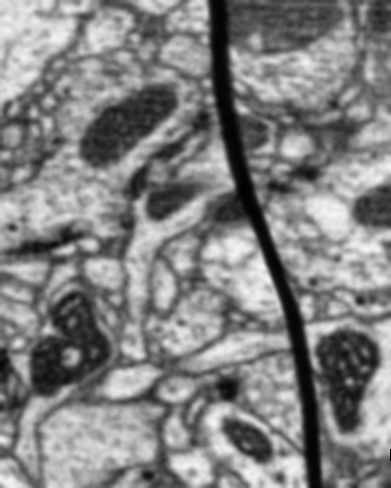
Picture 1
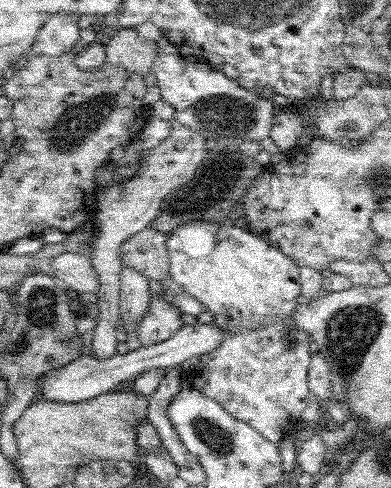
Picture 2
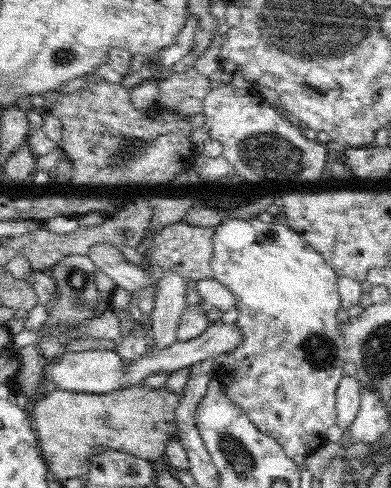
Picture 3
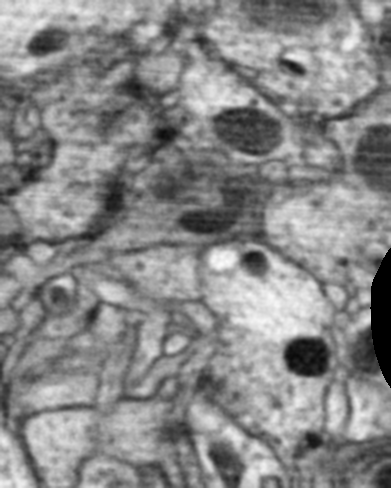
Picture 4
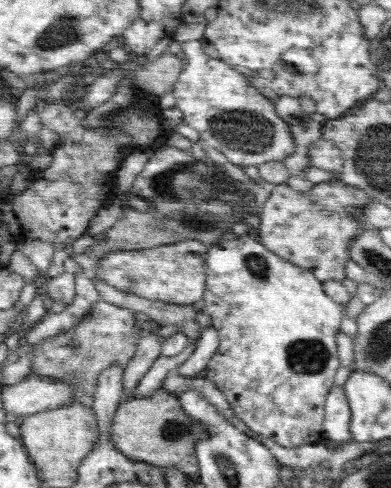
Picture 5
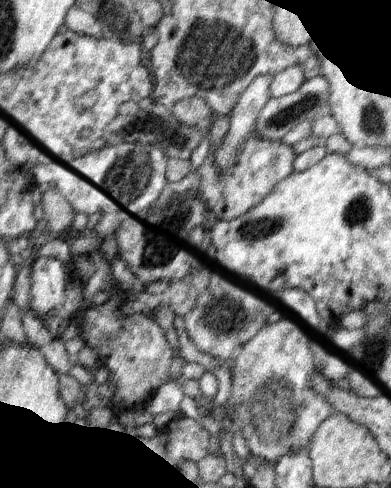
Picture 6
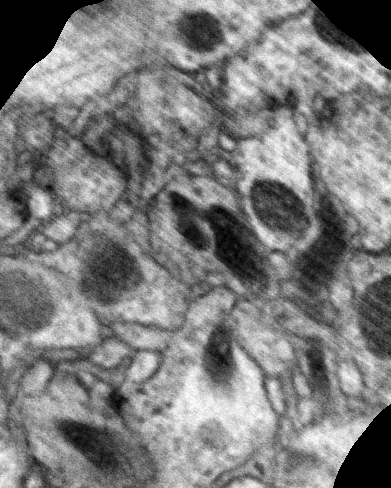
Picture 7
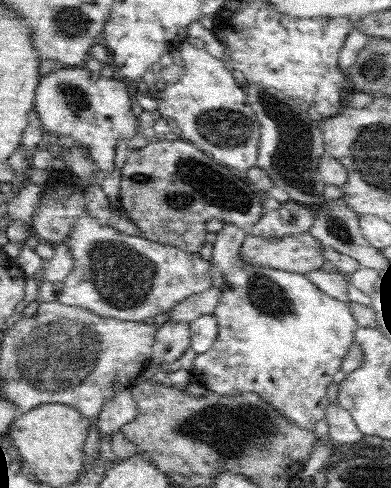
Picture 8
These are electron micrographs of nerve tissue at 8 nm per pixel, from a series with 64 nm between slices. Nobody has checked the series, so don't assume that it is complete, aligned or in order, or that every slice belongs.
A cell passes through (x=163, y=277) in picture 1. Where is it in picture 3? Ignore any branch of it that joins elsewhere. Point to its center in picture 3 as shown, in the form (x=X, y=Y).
(x=171, y=293)

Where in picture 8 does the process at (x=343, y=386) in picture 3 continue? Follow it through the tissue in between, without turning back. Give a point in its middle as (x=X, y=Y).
(x=342, y=429)

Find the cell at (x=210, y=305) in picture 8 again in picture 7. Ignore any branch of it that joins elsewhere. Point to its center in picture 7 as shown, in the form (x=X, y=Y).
(x=140, y=336)

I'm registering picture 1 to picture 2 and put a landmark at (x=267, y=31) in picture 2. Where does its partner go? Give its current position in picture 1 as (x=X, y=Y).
(x=280, y=51)

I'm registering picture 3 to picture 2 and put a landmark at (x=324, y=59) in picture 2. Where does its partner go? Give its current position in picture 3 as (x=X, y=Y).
(x=379, y=106)

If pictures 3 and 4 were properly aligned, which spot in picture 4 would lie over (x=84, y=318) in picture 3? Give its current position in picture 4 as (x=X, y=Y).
(x=70, y=336)

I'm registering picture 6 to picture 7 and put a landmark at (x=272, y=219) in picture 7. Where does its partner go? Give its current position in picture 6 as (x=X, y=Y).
(x=137, y=185)

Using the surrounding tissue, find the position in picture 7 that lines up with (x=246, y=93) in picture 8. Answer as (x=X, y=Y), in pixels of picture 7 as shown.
(x=312, y=186)

